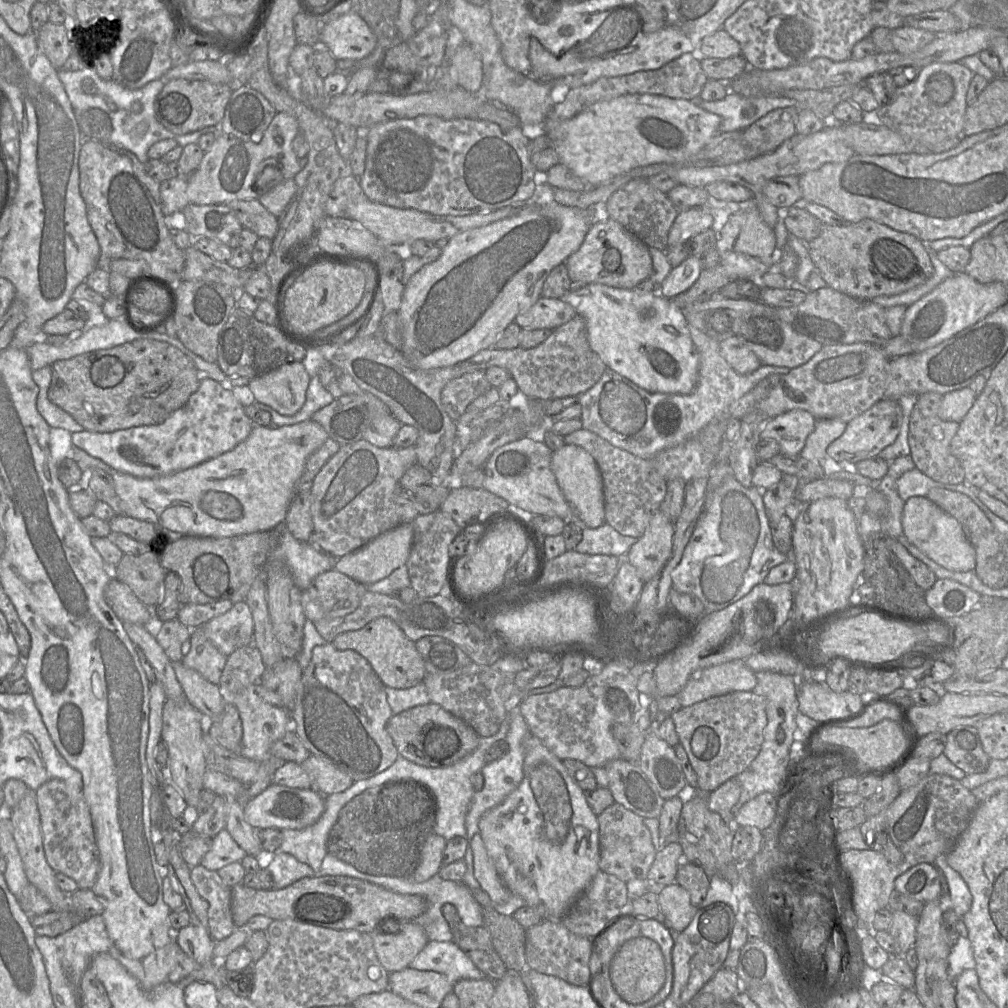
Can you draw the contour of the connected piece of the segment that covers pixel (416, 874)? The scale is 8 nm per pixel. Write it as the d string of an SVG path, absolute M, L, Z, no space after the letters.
M432 834L422 847L418 866L408 877L421 883L435 876L441 869L445 846L446 840L442 836Z

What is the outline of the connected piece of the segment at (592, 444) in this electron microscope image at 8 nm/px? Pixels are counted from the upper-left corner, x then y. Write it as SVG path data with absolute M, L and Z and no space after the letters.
M581 428L563 438L566 444L580 446L586 450L596 461L603 479L606 523L624 536L636 539L641 537L654 513L660 510L666 495L666 480L649 459L615 447L589 430Z

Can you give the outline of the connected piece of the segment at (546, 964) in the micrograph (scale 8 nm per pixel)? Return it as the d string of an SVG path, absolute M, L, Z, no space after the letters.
M546 919L526 929L525 949L527 968L558 977L572 985L588 986L593 939L570 932L561 920Z

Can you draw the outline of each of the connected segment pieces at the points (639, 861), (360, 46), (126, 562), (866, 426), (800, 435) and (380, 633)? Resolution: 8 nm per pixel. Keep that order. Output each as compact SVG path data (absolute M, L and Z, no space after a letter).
M614 802L597 816L599 824L599 845L601 871L612 874L625 883L645 879L655 859L655 848L644 818Z
M358 14L342 15L322 24L319 41L336 60L361 60L377 44L376 35Z
M158 547L159 551L152 549L141 554L124 554L120 562L114 567L115 578L125 584L134 595L146 606L155 607L161 599L163 583L167 570L159 562L159 555L165 547Z
M883 398L876 402L870 409L858 415L847 423L843 434L833 441L827 448L827 456L841 465L854 466L857 462L877 457L887 446L894 443L902 424L902 410L897 400Z
M793 409L770 418L763 426L760 438L775 439L786 455L799 455L813 431L815 417L806 410Z
M378 617L359 630L341 633L335 637L332 645L338 650L354 650L361 654L386 687L407 689L421 683L427 674L415 642L388 617Z

